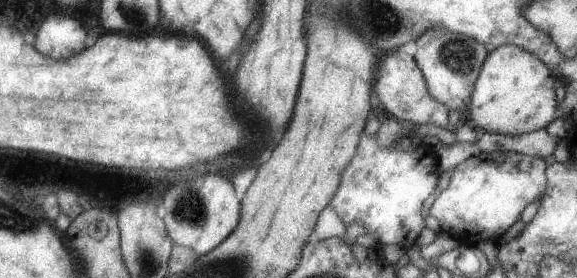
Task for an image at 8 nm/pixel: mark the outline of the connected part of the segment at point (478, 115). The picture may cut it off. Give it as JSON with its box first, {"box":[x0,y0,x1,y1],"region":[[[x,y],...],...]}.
{"box":[465,45,558,136],"region":[[[502,45],[490,52],[482,65],[465,120],[486,132],[508,136],[546,129],[558,116],[555,80],[550,69],[536,55],[516,45]]]}

